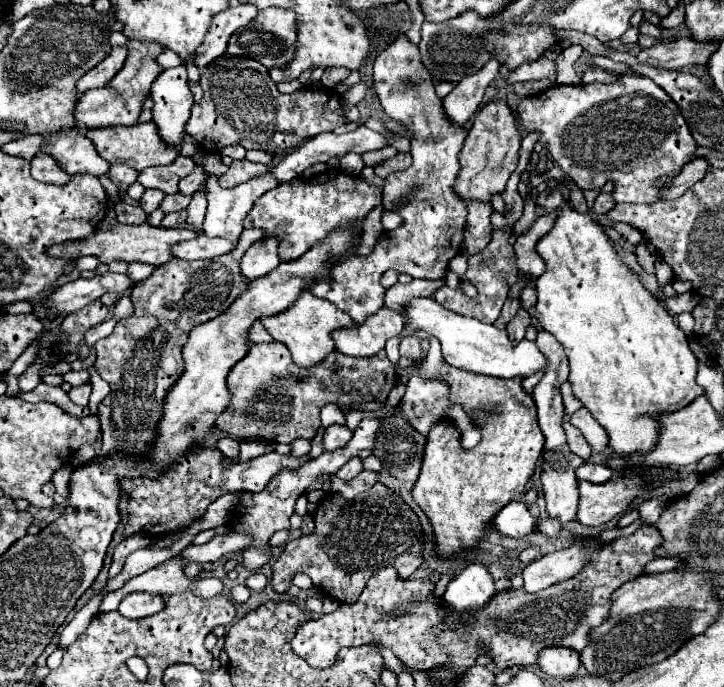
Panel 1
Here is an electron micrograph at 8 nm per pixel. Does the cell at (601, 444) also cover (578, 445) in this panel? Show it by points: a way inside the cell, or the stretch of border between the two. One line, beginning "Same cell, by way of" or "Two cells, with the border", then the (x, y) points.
Two cells, with the border (569, 417), (570, 424), (582, 433), (593, 453)

